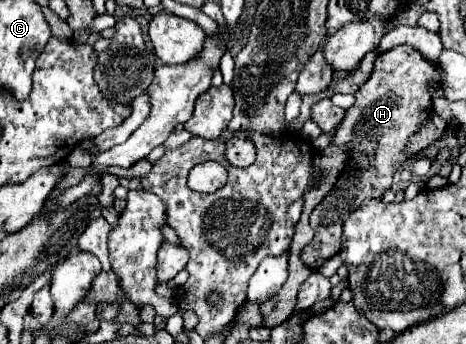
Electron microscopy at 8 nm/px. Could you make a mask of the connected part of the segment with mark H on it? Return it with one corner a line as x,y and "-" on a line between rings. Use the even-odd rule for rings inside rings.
407,44
395,46
375,58
369,80
355,92
355,104
347,110
341,126
335,130
333,144
341,146
353,142
355,148
335,188
311,214
311,228
315,230
315,238
301,252
305,266
319,270
323,262
335,256
341,250
341,230
345,218
349,218
349,214
357,210
357,206
363,206
367,200
381,200
385,190
391,188
393,170
405,162
403,150
409,136
415,134
431,114
431,94
427,84
439,82
439,78
441,70
425,62
425,58

